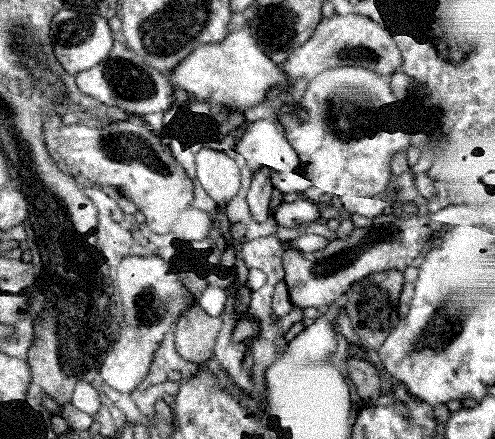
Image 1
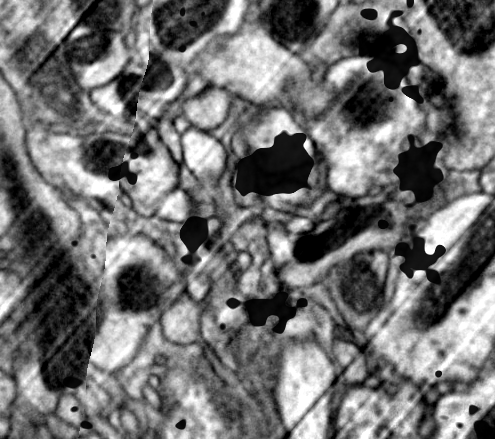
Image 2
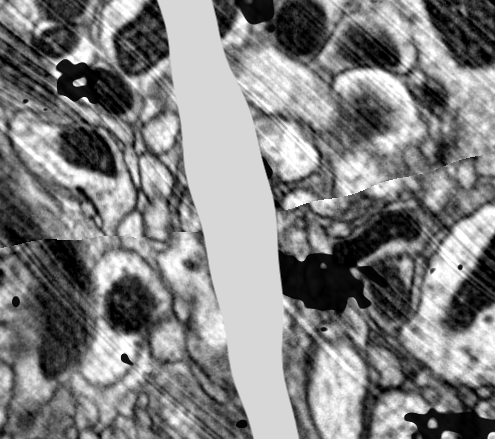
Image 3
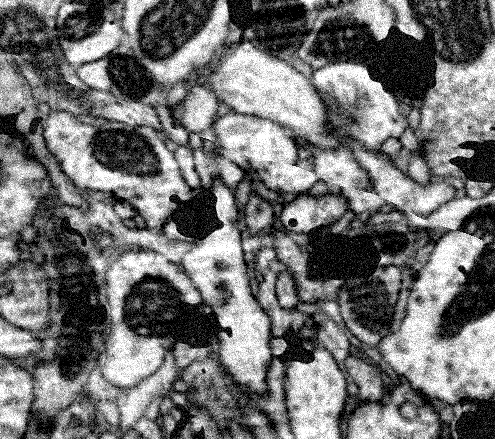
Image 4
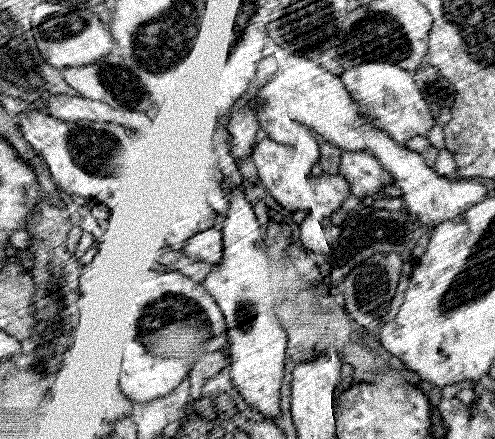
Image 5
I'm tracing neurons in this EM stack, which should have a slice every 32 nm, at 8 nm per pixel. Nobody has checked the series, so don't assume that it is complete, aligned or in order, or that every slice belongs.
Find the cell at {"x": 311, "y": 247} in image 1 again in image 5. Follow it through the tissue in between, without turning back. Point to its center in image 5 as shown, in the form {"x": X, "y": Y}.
{"x": 331, "y": 236}

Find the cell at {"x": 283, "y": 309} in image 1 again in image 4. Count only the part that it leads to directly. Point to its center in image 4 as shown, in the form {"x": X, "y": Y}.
{"x": 288, "y": 298}

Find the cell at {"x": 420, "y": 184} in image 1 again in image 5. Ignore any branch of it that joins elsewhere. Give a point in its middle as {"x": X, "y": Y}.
{"x": 445, "y": 165}

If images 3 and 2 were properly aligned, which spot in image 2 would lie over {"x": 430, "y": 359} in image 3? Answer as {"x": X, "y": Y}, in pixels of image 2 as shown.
{"x": 397, "y": 353}

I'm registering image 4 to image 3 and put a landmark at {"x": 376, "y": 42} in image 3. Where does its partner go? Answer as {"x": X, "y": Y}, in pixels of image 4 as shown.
{"x": 357, "y": 38}

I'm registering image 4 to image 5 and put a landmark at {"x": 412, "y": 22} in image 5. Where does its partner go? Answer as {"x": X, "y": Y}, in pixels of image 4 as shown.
{"x": 381, "y": 20}

